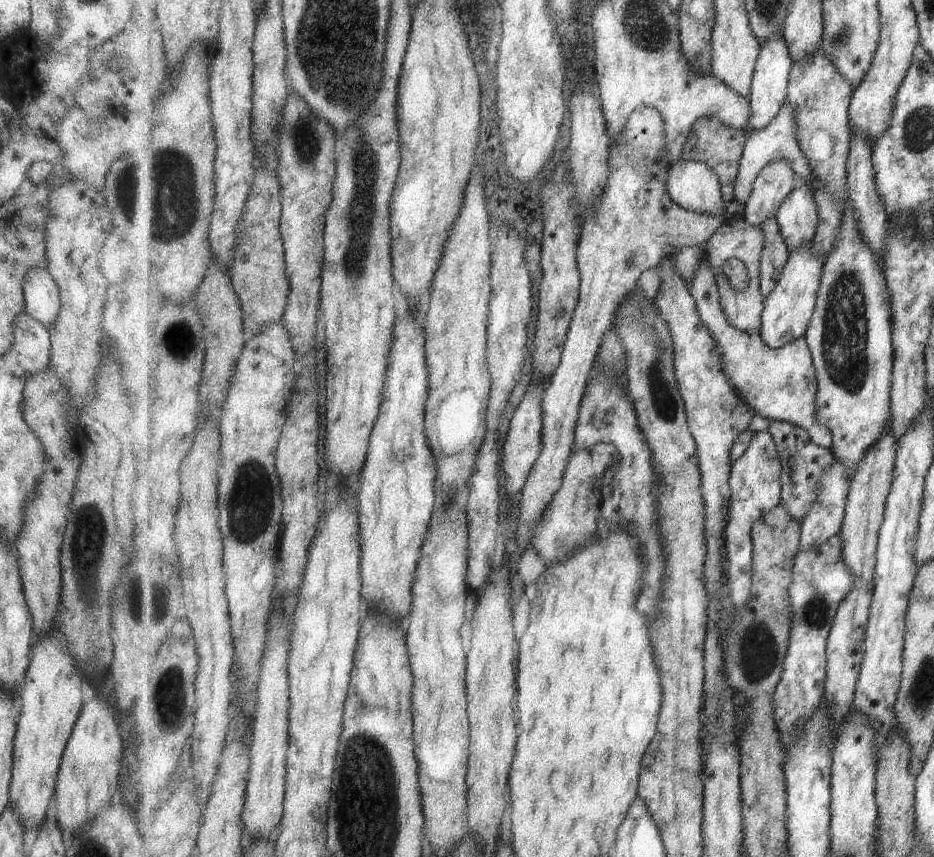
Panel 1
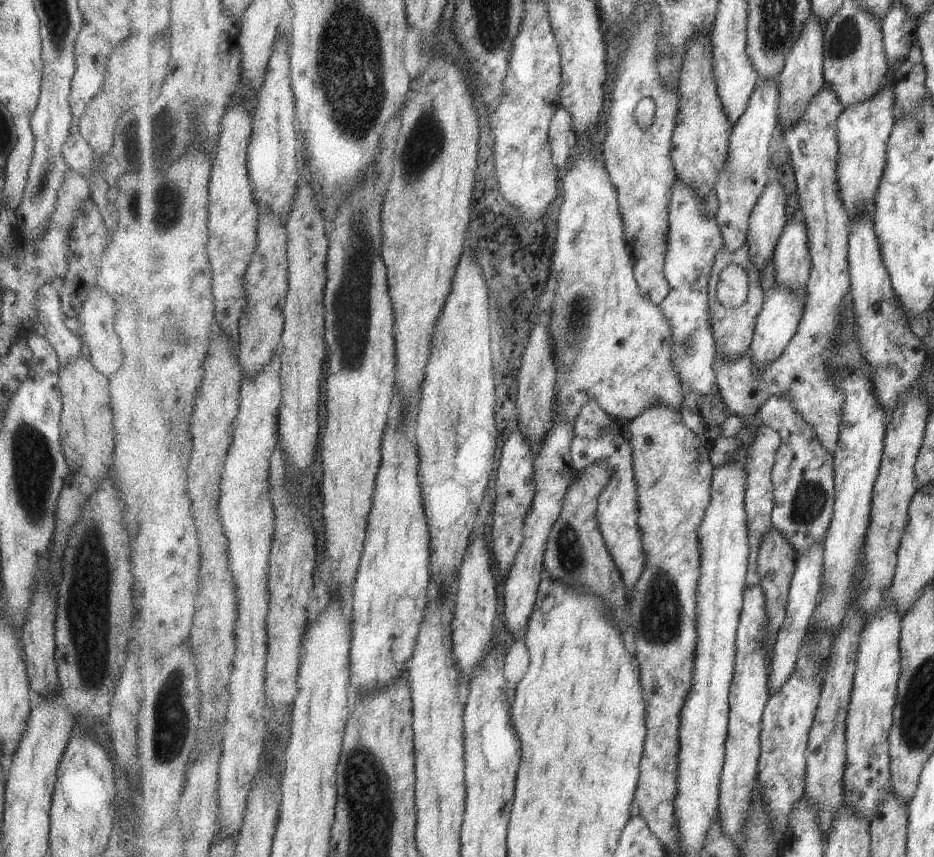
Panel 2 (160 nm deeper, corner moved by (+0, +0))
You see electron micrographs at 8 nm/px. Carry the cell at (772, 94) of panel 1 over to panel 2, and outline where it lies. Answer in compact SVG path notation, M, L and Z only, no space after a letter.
M779 78L769 79L758 84L753 91L747 112L734 126L730 138L728 162L724 172L716 184L716 193L720 200L720 209L716 219L719 222L721 234L724 236L724 246L730 251L743 248L748 242L750 218L761 196L766 191L770 178L767 170L771 166L771 140L775 140L773 132L780 124L780 82Z

